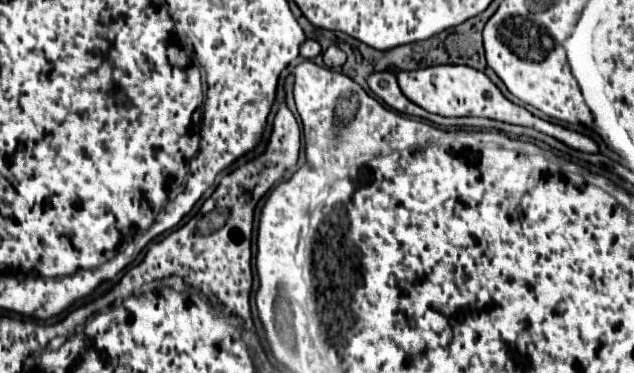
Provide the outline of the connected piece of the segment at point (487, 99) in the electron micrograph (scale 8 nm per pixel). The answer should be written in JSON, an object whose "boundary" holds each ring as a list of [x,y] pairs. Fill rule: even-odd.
{"boundary":[[[434,65],[434,67],[426,67],[426,69],[416,69],[416,71],[398,71],[396,77],[398,77],[398,85],[400,85],[402,93],[412,103],[426,109],[428,113],[436,113],[442,117],[486,117],[486,119],[494,119],[494,121],[502,121],[502,123],[532,127],[532,129],[542,131],[542,133],[562,141],[564,145],[582,151],[582,153],[598,153],[598,145],[590,137],[580,135],[580,133],[576,133],[568,127],[562,127],[558,123],[550,123],[540,117],[534,117],[524,107],[510,103],[500,93],[500,89],[478,69],[472,69],[466,65]]]}

